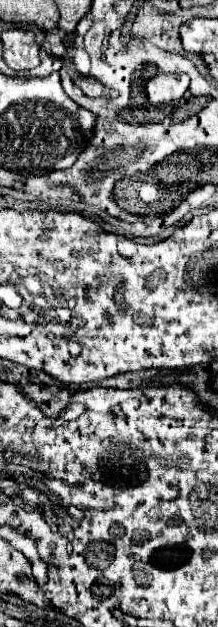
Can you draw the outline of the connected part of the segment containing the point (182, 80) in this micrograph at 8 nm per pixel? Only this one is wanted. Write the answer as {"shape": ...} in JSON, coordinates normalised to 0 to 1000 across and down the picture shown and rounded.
{"shape":[[[711,118],[665,144],[674,144],[674,159],[693,166],[766,166],[766,163],[803,163],[830,159],[839,150],[867,140],[867,121],[858,118]]]}

